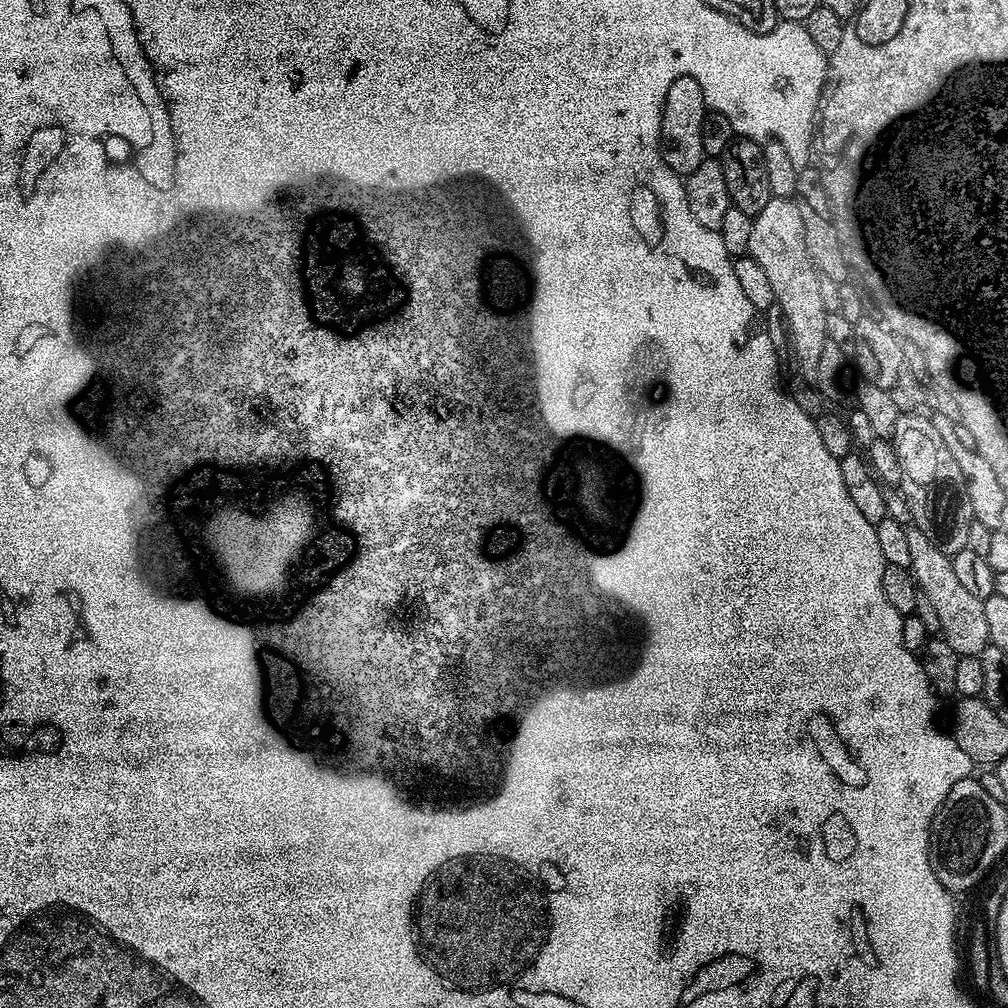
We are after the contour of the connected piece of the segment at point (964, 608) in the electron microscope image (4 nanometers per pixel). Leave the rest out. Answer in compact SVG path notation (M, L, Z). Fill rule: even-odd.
M915 526L905 527L907 545L910 546L911 576L919 589L919 595L932 607L936 620L940 623L939 635L954 650L962 656L979 656L985 648L989 647L988 631L986 630L986 610L984 601L974 598L961 586L958 577L954 575L952 557L947 556L936 545L931 536L927 536L921 528Z

